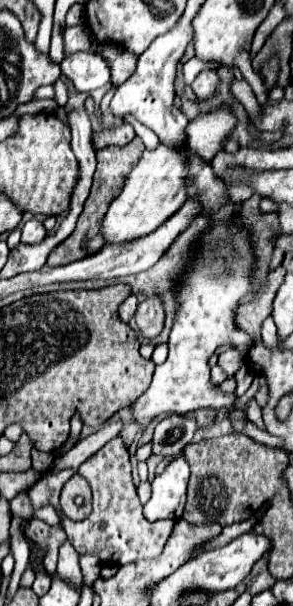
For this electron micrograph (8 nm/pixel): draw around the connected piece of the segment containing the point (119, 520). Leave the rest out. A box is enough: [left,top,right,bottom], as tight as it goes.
[60,435,172,565]

